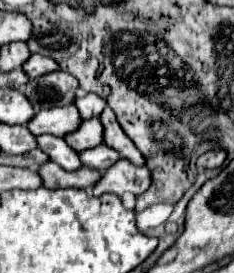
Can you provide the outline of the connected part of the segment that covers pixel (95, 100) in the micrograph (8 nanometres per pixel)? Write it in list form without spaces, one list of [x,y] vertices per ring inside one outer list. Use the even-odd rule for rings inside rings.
[[[86,94],[82,98],[76,98],[76,108],[80,110],[82,120],[90,120],[90,118],[98,118],[102,114],[102,110],[106,108],[106,100],[96,96],[96,94]]]

